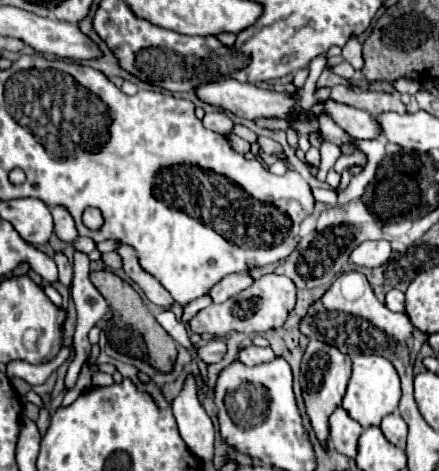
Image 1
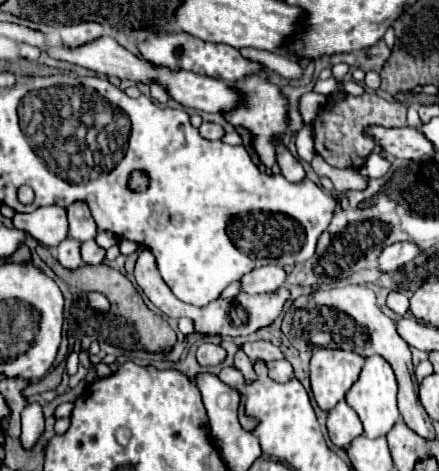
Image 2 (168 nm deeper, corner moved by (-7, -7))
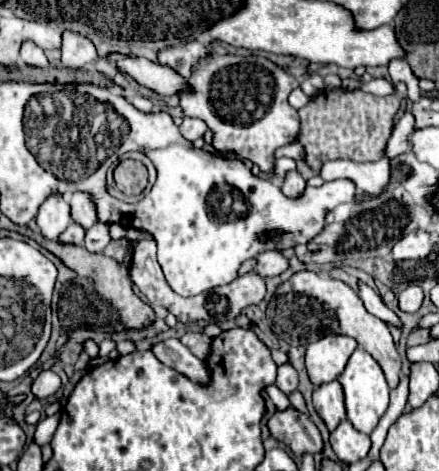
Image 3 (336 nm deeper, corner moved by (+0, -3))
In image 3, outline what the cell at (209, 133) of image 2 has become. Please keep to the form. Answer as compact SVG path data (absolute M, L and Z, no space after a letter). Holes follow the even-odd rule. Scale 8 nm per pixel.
M185 117L185 119L183 119L183 123L181 123L181 127L179 127L179 131L185 135L185 139L195 141L195 139L199 139L201 135L205 135L207 125L205 125L205 121L201 121L201 119Z

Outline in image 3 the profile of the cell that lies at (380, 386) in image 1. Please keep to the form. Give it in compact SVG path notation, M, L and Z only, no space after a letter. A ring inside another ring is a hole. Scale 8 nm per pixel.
M357 347L355 353L351 355L345 371L341 373L339 383L345 393L347 419L353 423L353 427L357 431L371 435L371 431L377 427L379 419L383 417L383 413L387 411L387 405L389 405L389 387L387 387L387 381L385 381L385 375L383 375L379 363L363 347Z

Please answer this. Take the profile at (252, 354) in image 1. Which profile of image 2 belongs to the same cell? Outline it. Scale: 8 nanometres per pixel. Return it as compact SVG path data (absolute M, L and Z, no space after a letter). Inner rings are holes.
M286 359L282 361L270 361L268 363L268 375L270 379L274 379L276 383L286 383L288 379L294 379L294 369L290 367L290 363Z

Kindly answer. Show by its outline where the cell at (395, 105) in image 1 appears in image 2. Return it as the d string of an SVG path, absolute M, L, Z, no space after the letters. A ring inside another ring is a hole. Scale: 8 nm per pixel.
M364 93L360 97L346 95L338 103L324 105L312 121L314 131L314 149L316 153L330 163L332 167L352 167L360 169L366 165L376 141L364 135L368 125L382 125L382 127L404 127L406 125L406 105L398 101L386 101L376 93Z

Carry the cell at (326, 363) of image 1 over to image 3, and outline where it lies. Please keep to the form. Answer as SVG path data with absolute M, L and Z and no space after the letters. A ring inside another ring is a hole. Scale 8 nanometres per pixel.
M327 335L325 339L311 343L305 355L305 367L311 383L319 387L323 383L339 379L355 347L357 347L355 339L341 335Z

